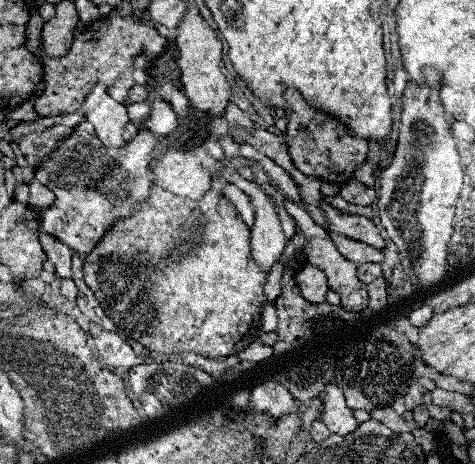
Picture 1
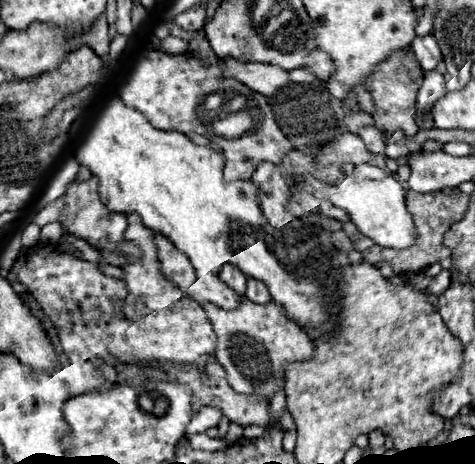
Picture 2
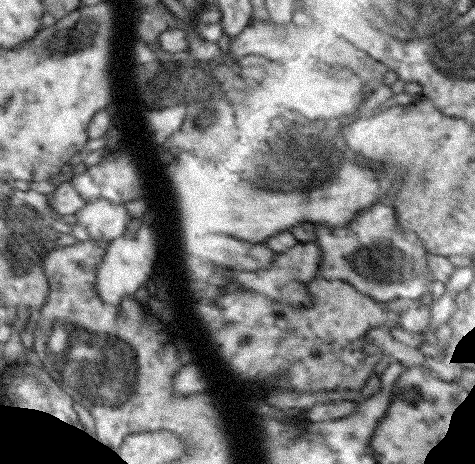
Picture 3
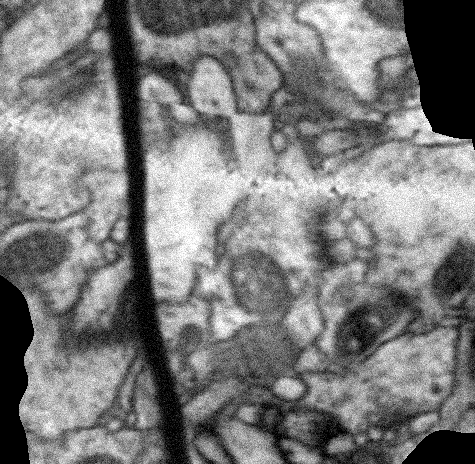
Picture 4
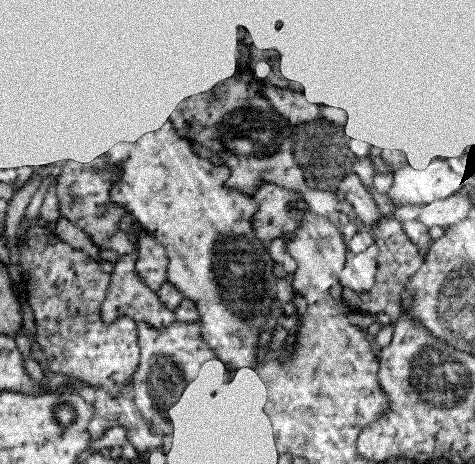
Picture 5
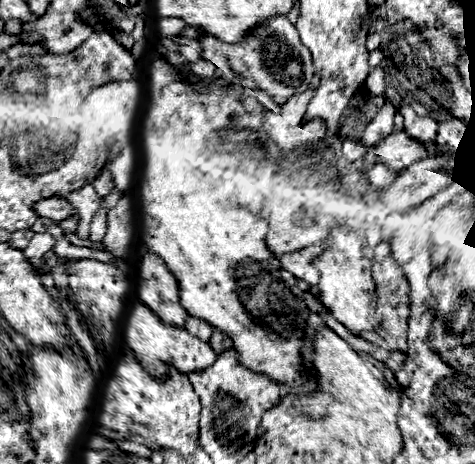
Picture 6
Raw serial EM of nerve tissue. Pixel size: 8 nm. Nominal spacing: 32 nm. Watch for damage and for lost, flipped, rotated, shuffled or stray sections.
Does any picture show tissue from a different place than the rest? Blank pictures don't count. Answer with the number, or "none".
1

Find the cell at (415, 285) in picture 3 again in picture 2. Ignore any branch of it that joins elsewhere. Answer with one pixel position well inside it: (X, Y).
(256, 341)

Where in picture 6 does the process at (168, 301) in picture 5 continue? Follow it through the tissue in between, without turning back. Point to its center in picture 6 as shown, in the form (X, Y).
(197, 327)

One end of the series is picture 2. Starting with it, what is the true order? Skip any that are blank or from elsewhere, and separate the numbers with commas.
2, 5, 4, 6, 3

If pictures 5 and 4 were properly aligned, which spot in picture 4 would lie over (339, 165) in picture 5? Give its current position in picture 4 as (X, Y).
(253, 371)

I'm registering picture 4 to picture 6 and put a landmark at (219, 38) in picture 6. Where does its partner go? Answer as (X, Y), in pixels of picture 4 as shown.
(366, 273)

